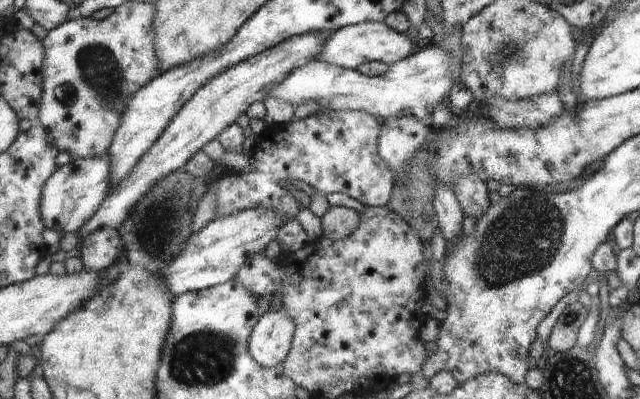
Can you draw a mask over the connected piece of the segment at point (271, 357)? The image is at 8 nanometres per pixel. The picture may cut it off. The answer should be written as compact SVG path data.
M286 308L278 311L269 309L265 312L265 319L257 323L257 331L253 332L253 359L257 360L263 367L275 367L283 363L292 349L292 339L295 337L296 323L289 315Z

